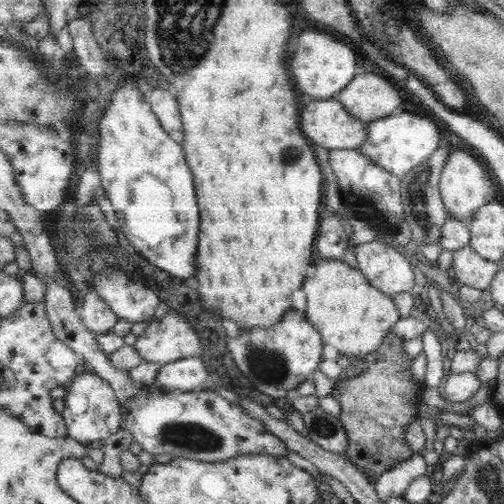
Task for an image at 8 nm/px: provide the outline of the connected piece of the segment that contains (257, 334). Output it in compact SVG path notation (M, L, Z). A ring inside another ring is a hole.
M289 309L281 322L271 327L245 327L239 330L238 337L226 337L226 346L240 372L253 384L255 390L273 398L285 398L289 390L297 390L305 380L313 380L313 374L323 358L323 344L321 333L309 321L306 311L294 309Z

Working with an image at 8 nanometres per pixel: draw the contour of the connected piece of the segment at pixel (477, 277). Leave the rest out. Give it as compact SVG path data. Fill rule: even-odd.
M471 245L454 251L450 273L461 285L488 292L500 271L499 263L487 260Z

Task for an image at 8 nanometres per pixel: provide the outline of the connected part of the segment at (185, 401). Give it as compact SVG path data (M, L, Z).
M154 389L141 396L135 396L122 407L122 429L129 430L135 442L153 456L171 454L173 458L197 459L205 462L225 461L245 453L265 453L273 456L287 456L288 446L279 436L272 434L263 421L243 411L238 403L233 403L221 394L209 390L178 391Z

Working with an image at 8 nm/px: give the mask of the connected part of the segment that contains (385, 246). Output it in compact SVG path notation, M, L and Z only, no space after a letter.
M383 240L357 246L358 267L372 286L383 293L395 295L410 292L415 286L415 270L401 249Z

